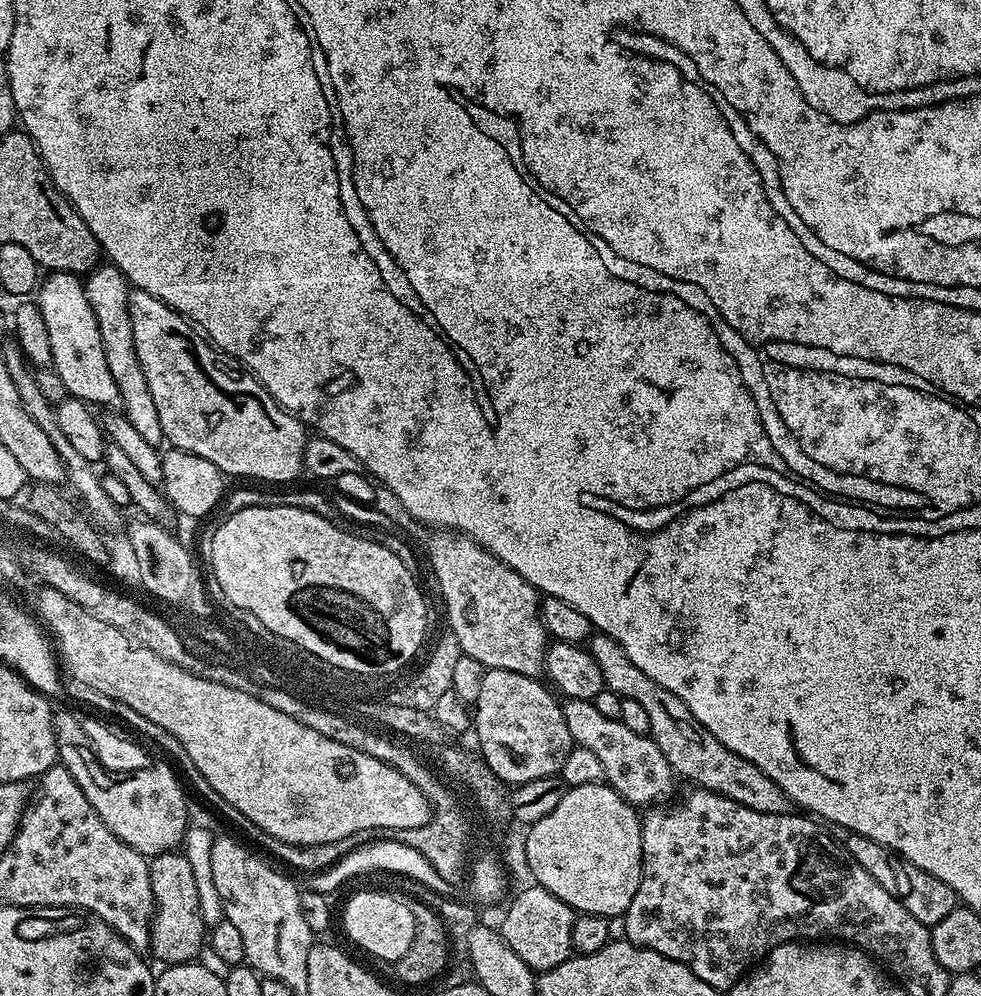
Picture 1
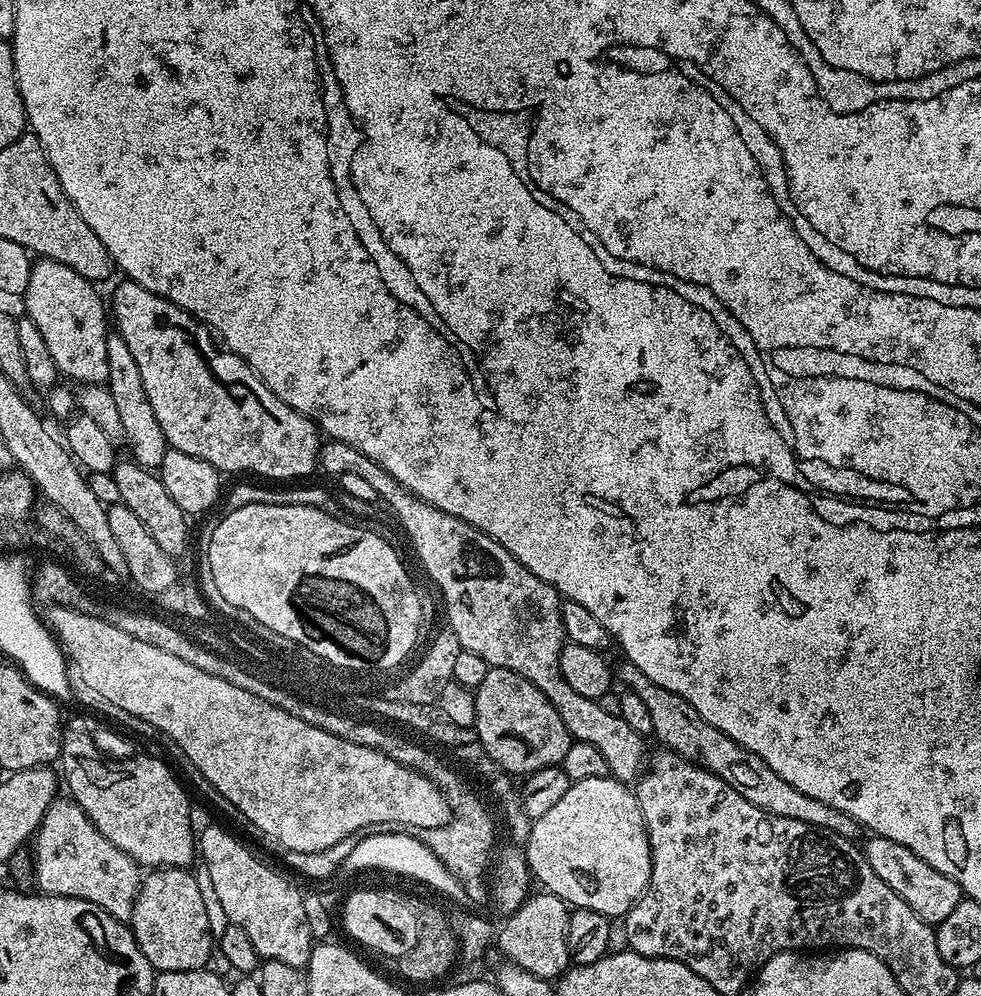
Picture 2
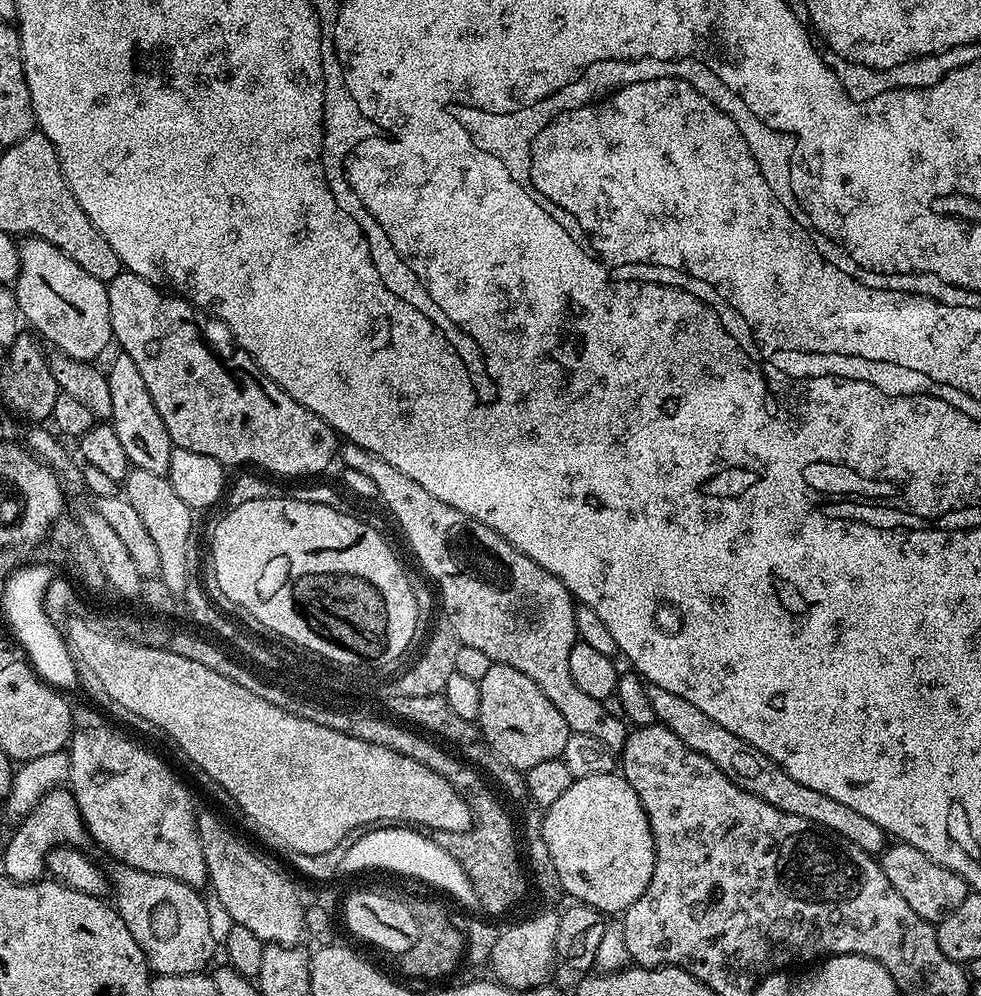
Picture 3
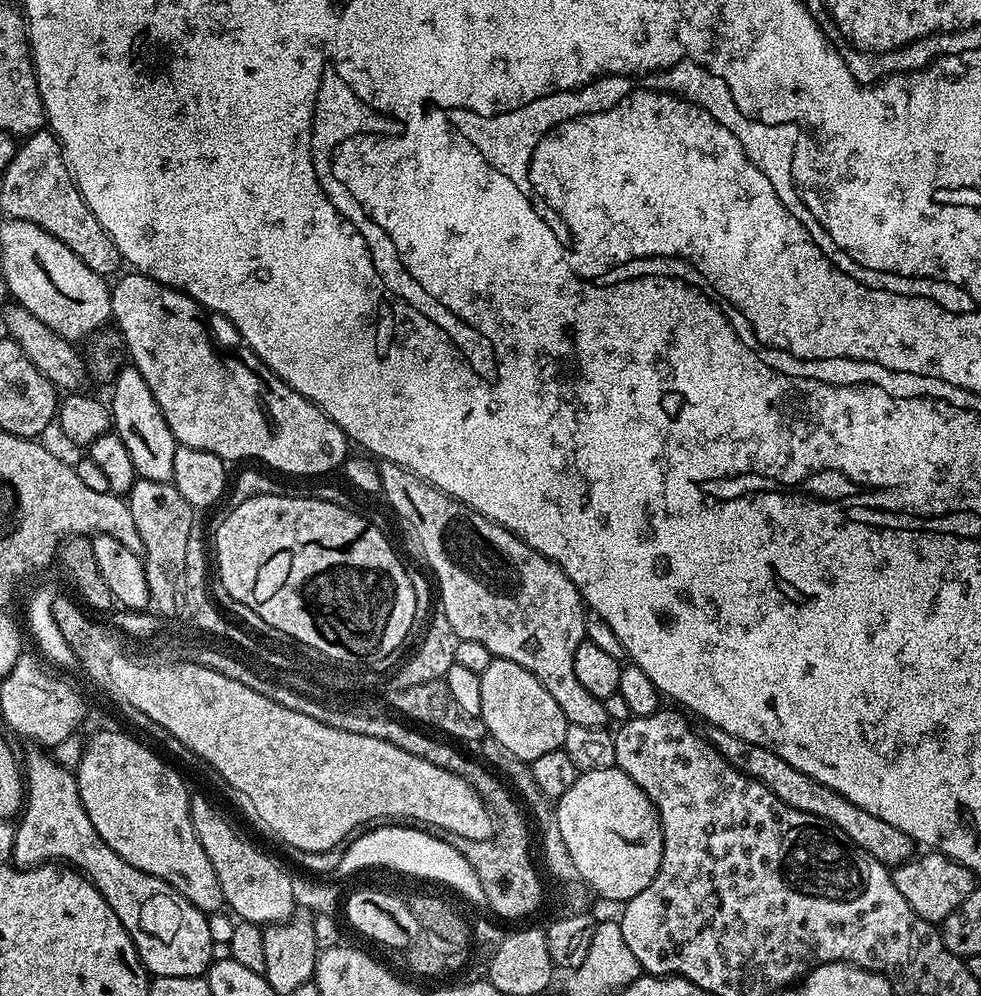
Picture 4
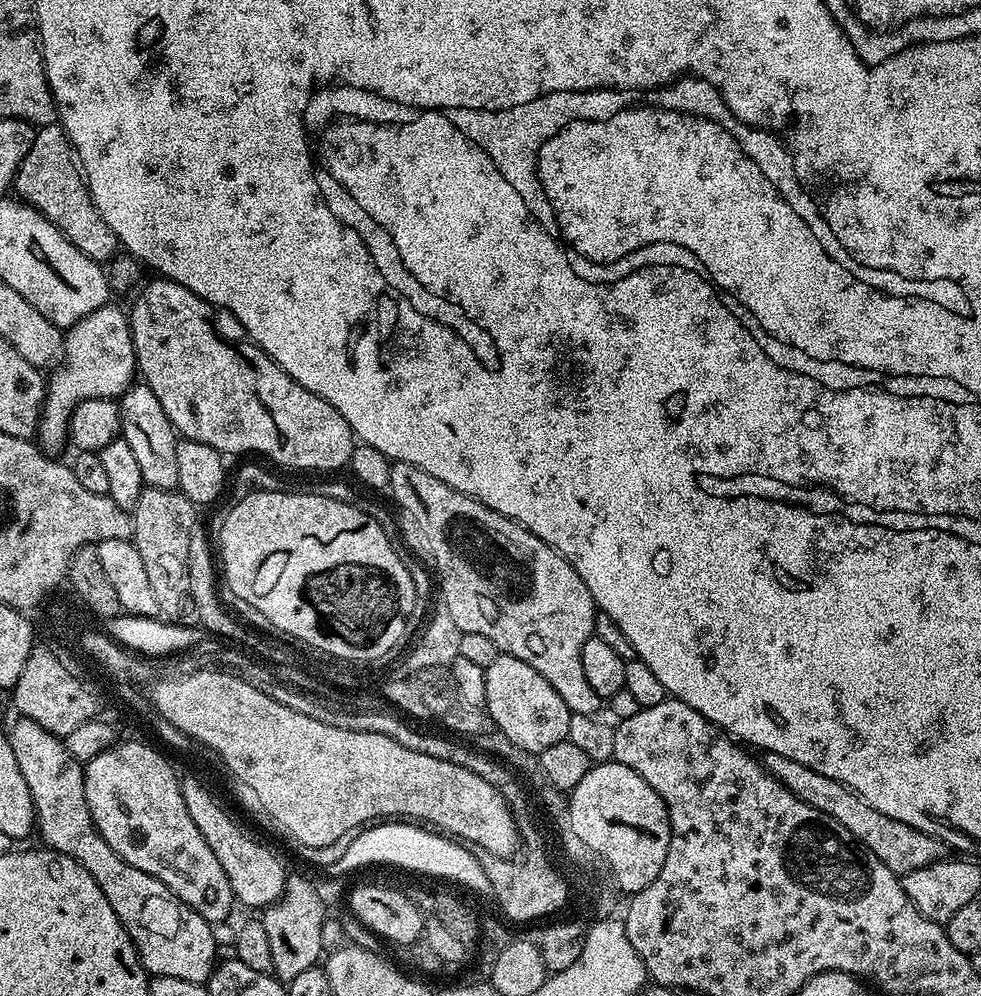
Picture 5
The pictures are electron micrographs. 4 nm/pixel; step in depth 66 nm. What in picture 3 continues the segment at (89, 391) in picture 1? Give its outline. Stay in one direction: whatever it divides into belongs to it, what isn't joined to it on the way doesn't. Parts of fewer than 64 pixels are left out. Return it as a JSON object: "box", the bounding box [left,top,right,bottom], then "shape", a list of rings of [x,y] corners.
{"box":[14,236,114,362],"shape":[[[37,236],[21,239],[18,247],[20,273],[14,291],[19,315],[25,321],[28,319],[31,331],[37,337],[45,336],[59,355],[87,362],[99,361],[108,343],[111,345],[114,340],[105,281],[90,278],[74,258]]]}

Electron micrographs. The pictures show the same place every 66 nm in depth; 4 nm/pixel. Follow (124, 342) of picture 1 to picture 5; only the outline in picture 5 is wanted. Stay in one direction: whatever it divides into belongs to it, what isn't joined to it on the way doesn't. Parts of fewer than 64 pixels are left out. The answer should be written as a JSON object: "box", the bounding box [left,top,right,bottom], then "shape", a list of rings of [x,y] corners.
{"box":[118,382,179,489],"shape":[[[143,382],[133,383],[118,400],[120,406],[120,434],[130,445],[130,450],[142,469],[142,478],[150,488],[179,489],[178,482],[178,433],[172,427],[162,402],[154,398],[154,390]]]}

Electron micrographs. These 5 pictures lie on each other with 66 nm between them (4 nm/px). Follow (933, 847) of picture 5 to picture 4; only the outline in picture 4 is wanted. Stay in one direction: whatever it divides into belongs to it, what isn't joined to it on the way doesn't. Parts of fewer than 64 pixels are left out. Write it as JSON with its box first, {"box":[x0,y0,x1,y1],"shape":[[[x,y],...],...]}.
{"box":[706,727,914,866],"shape":[[[709,727],[706,735],[712,741],[712,745],[726,758],[726,762],[730,762],[730,766],[734,766],[742,774],[762,782],[762,786],[766,786],[779,800],[786,802],[786,806],[794,806],[794,810],[802,810],[806,814],[814,814],[818,818],[830,822],[838,830],[842,830],[842,834],[846,834],[846,838],[850,838],[850,842],[854,842],[859,848],[866,850],[866,854],[878,858],[878,862],[895,866],[912,859],[914,841],[906,834],[902,834],[902,830],[898,830],[898,826],[890,826],[890,822],[882,822],[882,818],[874,818],[874,814],[862,810],[862,806],[854,806],[854,802],[850,802],[850,798],[842,798],[842,794],[830,790],[830,786],[822,786],[822,782],[814,782],[814,778],[794,770],[794,766],[790,766],[784,759],[778,758],[778,754],[774,754],[754,742],[746,742],[742,738],[726,734],[720,728]]]}

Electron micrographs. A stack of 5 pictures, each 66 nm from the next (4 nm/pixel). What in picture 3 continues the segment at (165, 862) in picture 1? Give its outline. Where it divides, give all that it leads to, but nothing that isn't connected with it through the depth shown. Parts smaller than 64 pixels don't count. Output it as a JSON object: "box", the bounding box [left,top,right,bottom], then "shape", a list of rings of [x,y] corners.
{"box":[110,862,217,976],"shape":[[[116,862],[110,868],[110,892],[116,895],[116,913],[126,922],[126,930],[134,934],[134,942],[144,955],[149,969],[158,976],[181,976],[203,973],[212,964],[217,946],[210,934],[207,902],[199,891],[186,882],[178,882],[162,874],[150,874]]]}

